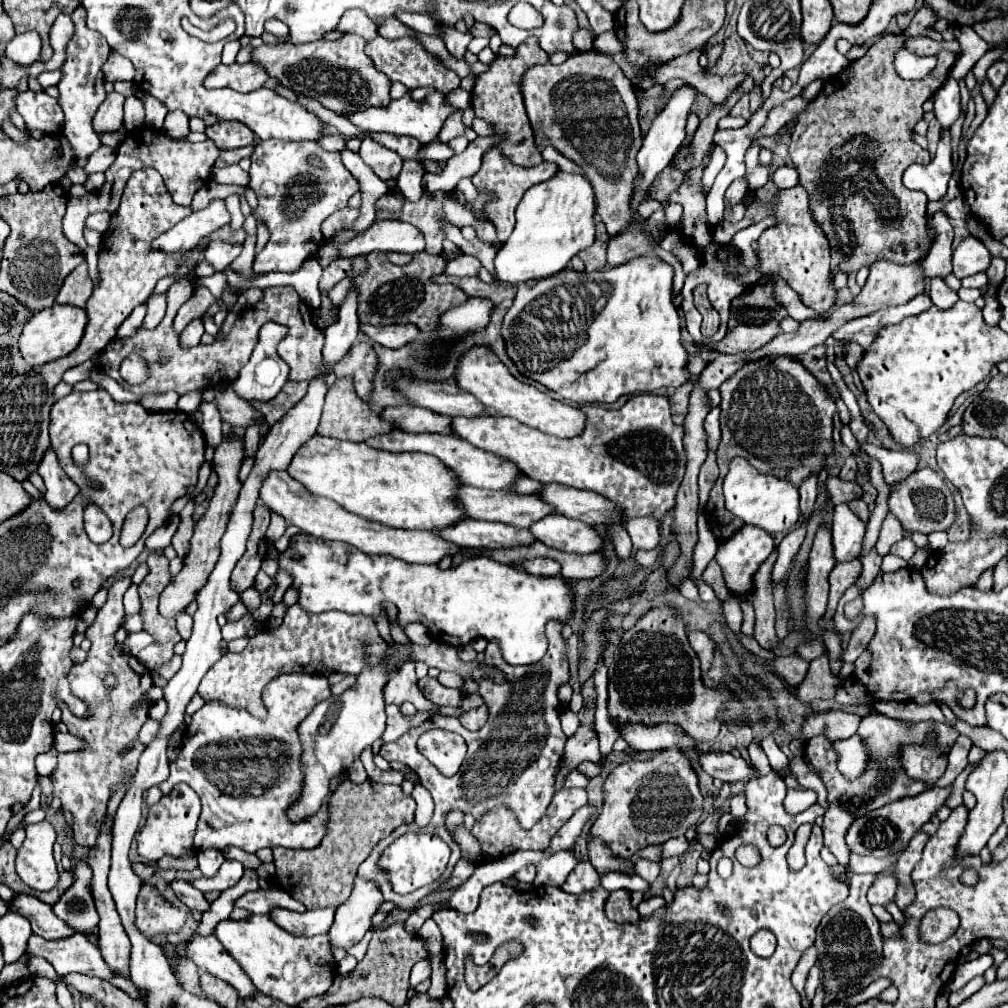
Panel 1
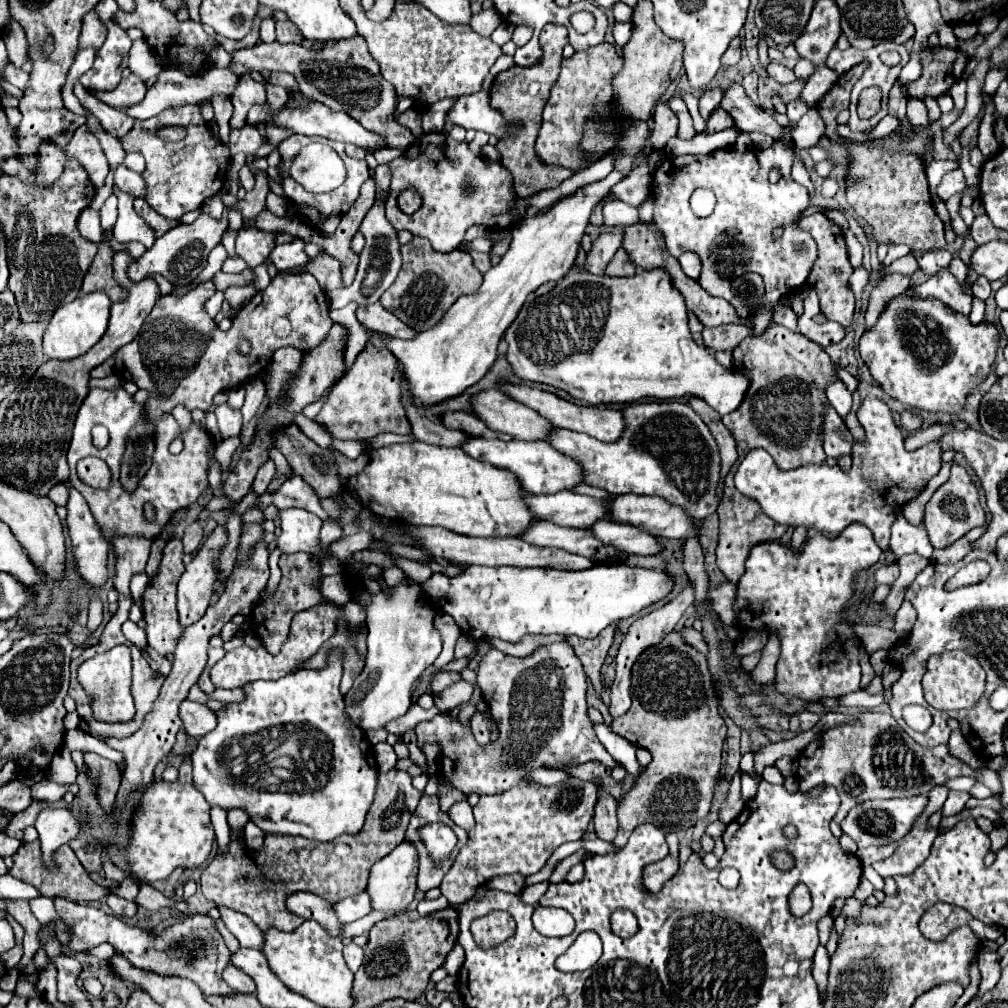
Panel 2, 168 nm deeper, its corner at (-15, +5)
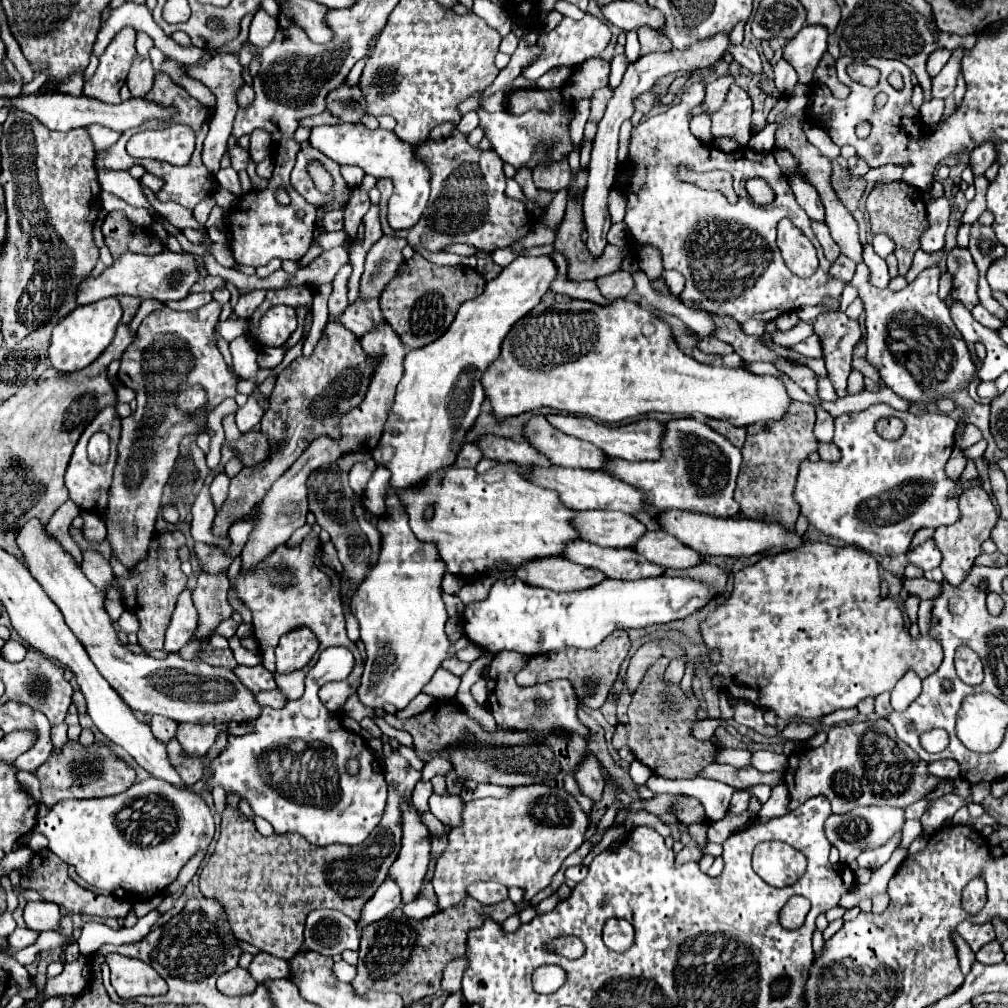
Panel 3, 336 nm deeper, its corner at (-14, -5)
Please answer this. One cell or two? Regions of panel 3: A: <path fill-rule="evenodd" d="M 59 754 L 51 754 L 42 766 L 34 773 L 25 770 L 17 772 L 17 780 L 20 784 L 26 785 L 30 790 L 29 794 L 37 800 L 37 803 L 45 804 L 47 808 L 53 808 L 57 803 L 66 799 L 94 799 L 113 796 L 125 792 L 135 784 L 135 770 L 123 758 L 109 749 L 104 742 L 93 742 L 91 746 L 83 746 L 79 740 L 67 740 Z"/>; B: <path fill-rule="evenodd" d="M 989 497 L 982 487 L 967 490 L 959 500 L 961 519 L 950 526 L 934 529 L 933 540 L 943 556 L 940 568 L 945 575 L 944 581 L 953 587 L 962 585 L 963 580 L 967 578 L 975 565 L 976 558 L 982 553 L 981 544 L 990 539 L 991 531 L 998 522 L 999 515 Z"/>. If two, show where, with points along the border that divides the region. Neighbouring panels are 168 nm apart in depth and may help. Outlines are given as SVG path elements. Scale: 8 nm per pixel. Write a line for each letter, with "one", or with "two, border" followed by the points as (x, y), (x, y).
A: two, border (34, 773), (40, 783), (40, 801)
B: one

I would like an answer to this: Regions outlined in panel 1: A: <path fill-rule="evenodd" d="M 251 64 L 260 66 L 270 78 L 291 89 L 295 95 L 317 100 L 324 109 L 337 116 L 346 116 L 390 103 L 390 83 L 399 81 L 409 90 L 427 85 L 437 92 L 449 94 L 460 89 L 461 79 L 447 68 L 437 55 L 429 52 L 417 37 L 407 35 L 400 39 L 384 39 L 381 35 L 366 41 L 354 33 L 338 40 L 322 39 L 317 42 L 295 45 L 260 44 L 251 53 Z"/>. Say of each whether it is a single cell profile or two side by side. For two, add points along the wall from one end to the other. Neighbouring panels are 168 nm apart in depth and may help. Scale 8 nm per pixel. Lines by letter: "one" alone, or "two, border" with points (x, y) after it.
A: two, border (366, 41), (363, 51), (390, 82)

